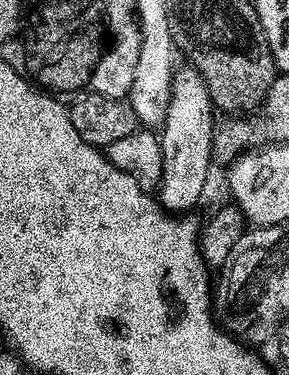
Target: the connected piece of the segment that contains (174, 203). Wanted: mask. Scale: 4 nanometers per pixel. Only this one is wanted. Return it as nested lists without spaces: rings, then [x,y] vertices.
[[[191,64],[183,65],[177,65],[170,75],[168,111],[158,134],[162,148],[162,176],[158,187],[158,201],[168,212],[192,212],[204,194],[208,169],[214,166],[212,98],[208,95],[204,77]]]

